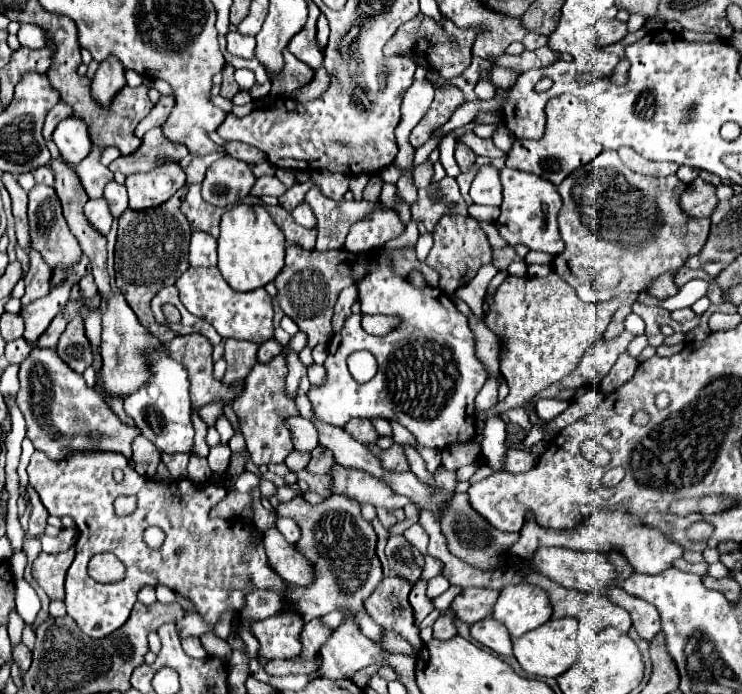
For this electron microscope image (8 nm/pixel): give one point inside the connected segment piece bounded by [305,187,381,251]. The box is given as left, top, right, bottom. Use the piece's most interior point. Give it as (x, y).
(333, 217)

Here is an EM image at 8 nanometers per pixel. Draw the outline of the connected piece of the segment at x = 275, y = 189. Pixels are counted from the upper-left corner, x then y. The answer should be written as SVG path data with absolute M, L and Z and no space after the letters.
M259 177L251 189L251 195L263 197L263 195L283 195L287 189L277 177Z

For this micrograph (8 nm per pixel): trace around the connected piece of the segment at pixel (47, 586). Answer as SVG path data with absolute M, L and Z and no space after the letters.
M75 547L63 553L45 553L41 551L39 557L33 561L33 579L39 587L49 595L51 601L63 599L63 585L65 585L65 571L73 563Z

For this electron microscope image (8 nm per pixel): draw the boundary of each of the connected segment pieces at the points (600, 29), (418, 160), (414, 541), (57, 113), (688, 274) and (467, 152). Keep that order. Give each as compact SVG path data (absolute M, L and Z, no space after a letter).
M617 19L613 21L601 21L597 23L597 35L599 35L599 47L615 43L627 35L627 25L619 23Z
M440 135L435 138L430 138L423 146L415 150L414 160L413 160L413 167L417 167L426 161L430 155L430 153L439 146L439 143L442 141L444 137L447 135Z
M418 522L409 527L403 535L423 555L427 553L429 537Z
M59 101L49 113L47 113L47 117L45 117L45 125L43 125L43 137L49 141L51 139L51 133L53 133L53 129L57 127L57 123L59 121L63 121L65 117L69 117L69 115L73 115L73 109L67 105L67 103L63 103L63 101Z
M681 267L679 269L679 273L675 275L675 279L677 279L677 283L679 283L679 287L681 285L685 285L689 279L707 279L707 281L711 281L709 279L709 275L703 271L703 269L687 269L687 267Z
M457 141L457 145L455 145L455 161L459 163L461 171L465 173L465 171L473 165L473 161L475 161L475 153L473 153L467 145L461 145L461 143Z

